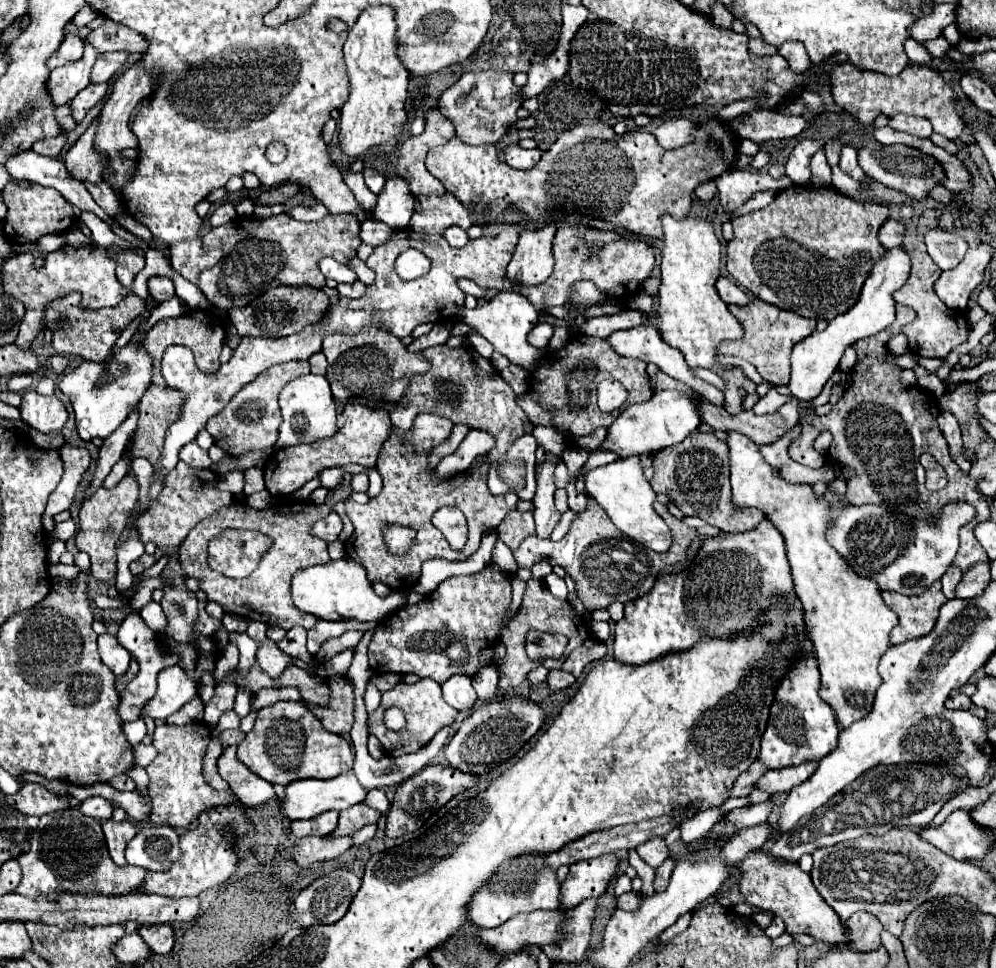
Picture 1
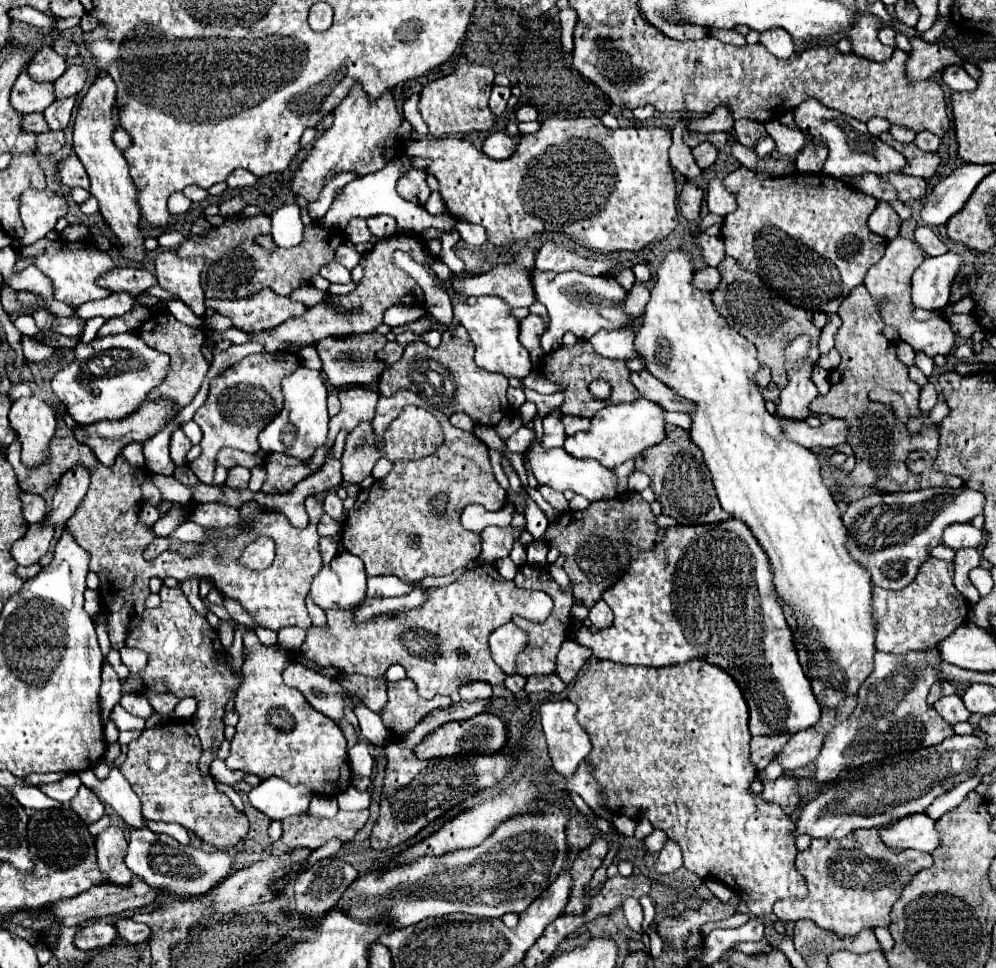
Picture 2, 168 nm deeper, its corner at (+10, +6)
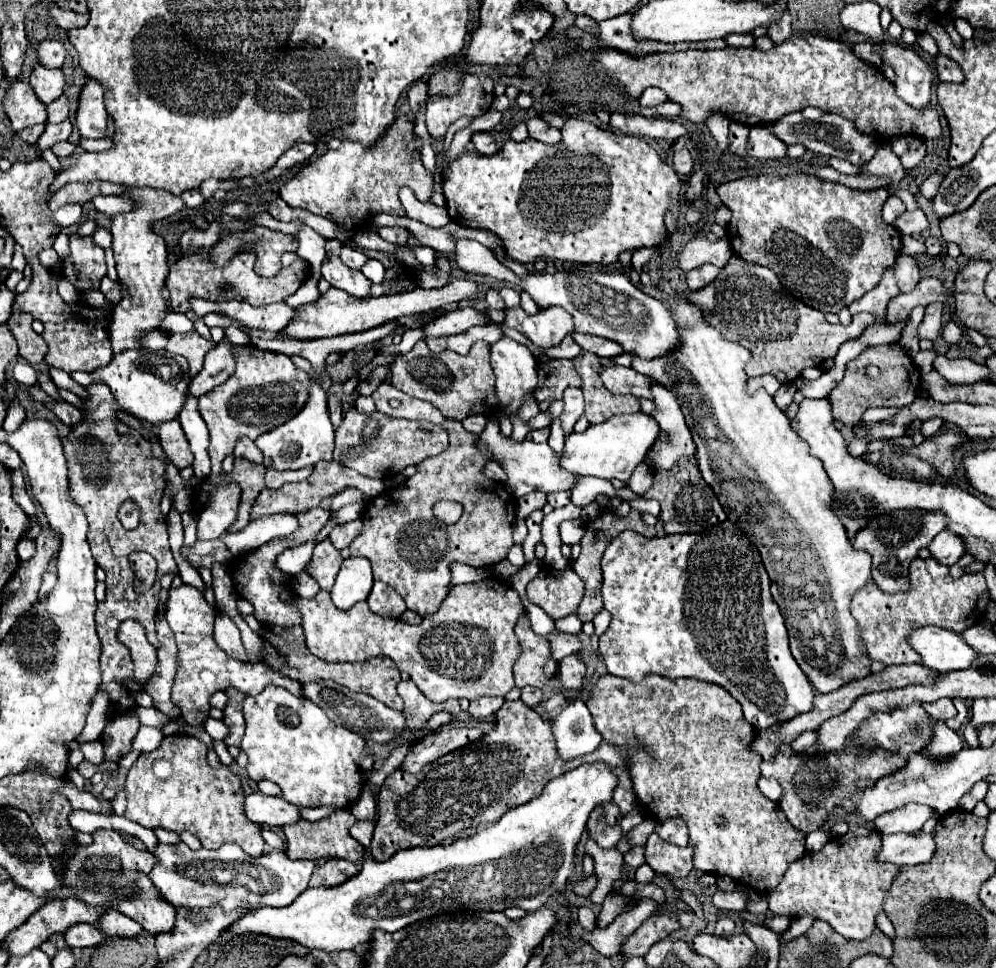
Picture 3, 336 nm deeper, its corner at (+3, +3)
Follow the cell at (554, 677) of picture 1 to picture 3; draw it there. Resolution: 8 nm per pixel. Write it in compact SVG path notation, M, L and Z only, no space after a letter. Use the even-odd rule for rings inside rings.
M527 687L527 689L521 689L521 701L529 707L537 705L541 701L541 689L535 689L535 687Z

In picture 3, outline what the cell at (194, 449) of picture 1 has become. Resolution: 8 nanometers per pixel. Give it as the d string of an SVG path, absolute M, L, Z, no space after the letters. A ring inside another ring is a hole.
M179 419L161 423L157 435L159 435L159 443L163 441L163 451L173 461L173 465L177 465L179 469L193 465L193 453L191 453L189 441L181 429Z

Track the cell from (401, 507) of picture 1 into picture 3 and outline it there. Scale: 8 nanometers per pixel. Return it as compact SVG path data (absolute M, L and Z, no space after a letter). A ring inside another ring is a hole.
M381 383L371 395L377 411L389 417L405 417L405 413L427 413L427 419L441 425L449 433L449 449L439 457L431 457L417 465L417 473L405 481L403 487L387 489L379 497L369 499L361 521L363 529L349 545L353 557L365 557L371 561L373 577L391 585L407 603L407 609L421 617L435 613L441 601L447 597L449 565L453 561L485 567L495 565L507 557L513 547L513 521L515 521L515 497L503 483L485 477L483 467L489 461L489 453L481 449L479 435L469 433L459 421L447 419L441 411L417 397L411 397L387 383ZM391 399L399 399L401 407L393 407ZM449 497L463 505L463 515L455 525L443 525L433 517L433 503Z

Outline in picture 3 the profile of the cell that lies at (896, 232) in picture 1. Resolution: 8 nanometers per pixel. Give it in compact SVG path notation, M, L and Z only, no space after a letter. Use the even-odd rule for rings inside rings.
M891 195L891 197L887 199L887 203L883 205L883 221L885 221L887 225L893 225L893 223L895 223L895 219L897 219L903 211L905 211L903 201L901 201L899 197Z

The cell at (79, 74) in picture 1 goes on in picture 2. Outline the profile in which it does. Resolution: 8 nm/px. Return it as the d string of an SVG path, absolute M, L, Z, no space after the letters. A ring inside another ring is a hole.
M27 73L27 78L17 78L10 94L12 108L20 114L42 112L54 102L54 84L36 82Z

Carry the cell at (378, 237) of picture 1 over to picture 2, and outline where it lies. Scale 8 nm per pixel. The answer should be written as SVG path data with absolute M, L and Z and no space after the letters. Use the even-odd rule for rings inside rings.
M372 216L366 220L368 228L378 238L390 238L396 234L396 220L392 216Z

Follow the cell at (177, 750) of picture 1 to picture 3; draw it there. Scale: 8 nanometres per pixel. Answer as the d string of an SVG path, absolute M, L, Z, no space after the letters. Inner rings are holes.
M185 733L169 735L159 749L139 755L127 775L125 817L147 829L185 829L197 835L205 849L219 849L223 843L237 843L251 857L263 855L265 841L261 837L261 827L245 817L245 793L239 777L229 769L209 767L205 757L205 743Z

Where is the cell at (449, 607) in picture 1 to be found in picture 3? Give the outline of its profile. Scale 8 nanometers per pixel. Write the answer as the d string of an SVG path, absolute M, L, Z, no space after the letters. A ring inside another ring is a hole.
M491 575L477 583L465 583L457 585L449 591L449 595L443 599L441 607L433 613L423 617L419 625L407 625L401 619L381 617L377 613L371 613L367 601L353 605L347 611L335 609L331 605L329 591L321 591L315 599L301 599L295 597L295 603L299 605L303 613L303 631L307 639L307 649L317 655L323 661L349 661L359 663L367 661L371 657L391 657L393 663L411 675L411 681L419 687L419 691L433 703L443 703L447 699L477 699L483 695L499 695L505 697L513 687L513 663L515 657L519 657L519 641L513 633L513 627L523 611L523 603L519 593L503 579Z

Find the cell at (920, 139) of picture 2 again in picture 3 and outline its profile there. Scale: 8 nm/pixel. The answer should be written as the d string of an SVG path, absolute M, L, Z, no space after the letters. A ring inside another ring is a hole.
M923 143L921 147L911 149L911 151L903 153L903 155L901 155L901 161L903 161L905 165L911 165L911 169L913 169L913 167L917 167L917 165L923 161L923 157L925 157L925 155L927 155L927 145Z

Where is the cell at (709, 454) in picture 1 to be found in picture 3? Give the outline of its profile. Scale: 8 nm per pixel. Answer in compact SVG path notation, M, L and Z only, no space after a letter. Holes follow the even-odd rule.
M685 455L679 457L679 461L669 471L655 469L653 471L653 485L643 497L657 499L661 503L659 519L665 523L667 533L699 533L705 527L719 525L727 519L727 513L719 505L717 495L703 481L695 457L685 457Z

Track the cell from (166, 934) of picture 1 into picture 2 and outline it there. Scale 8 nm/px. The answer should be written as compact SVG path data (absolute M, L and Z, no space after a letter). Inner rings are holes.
M120 918L120 920L114 922L114 926L116 926L118 936L122 936L124 940L128 940L130 944L138 944L138 942L144 942L144 940L150 938L148 926L138 924L138 922L130 920L130 918Z

